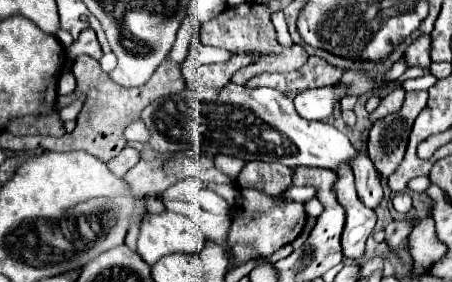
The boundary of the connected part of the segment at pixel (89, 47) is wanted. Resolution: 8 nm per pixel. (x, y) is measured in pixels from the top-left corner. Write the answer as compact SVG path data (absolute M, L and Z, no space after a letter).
M92 28L82 30L80 36L78 36L78 40L76 40L72 46L66 48L66 54L68 54L70 60L76 60L76 58L82 56L82 54L88 54L88 56L100 60L102 50L100 50L100 44L98 44L98 40L96 40L96 32L94 32Z

